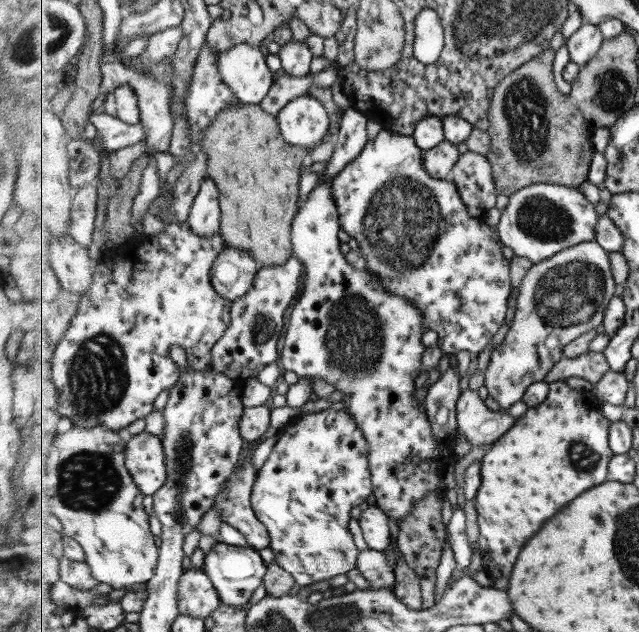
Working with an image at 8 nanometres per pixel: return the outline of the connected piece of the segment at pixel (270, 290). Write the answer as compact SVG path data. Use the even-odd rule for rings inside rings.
M292 257L281 266L267 266L258 272L254 288L232 303L232 323L223 338L213 348L211 367L229 378L246 380L258 377L261 370L273 362L279 362L279 340L285 326L285 312L295 300L299 288L299 276L307 274L305 264Z

